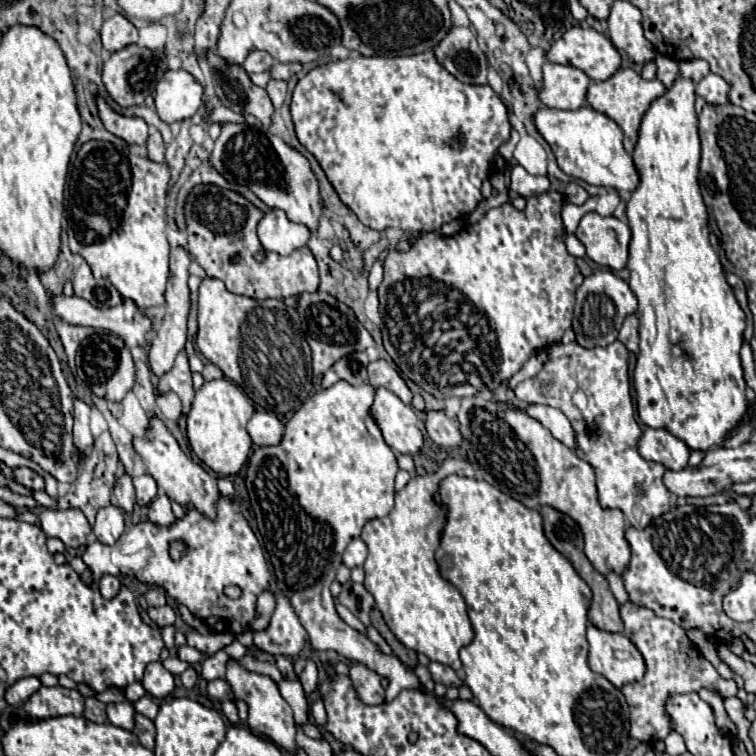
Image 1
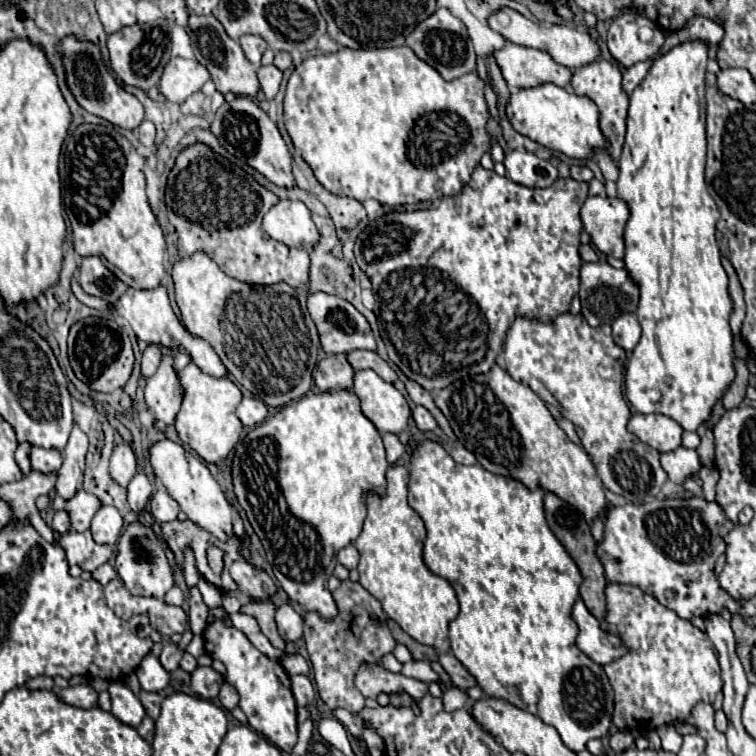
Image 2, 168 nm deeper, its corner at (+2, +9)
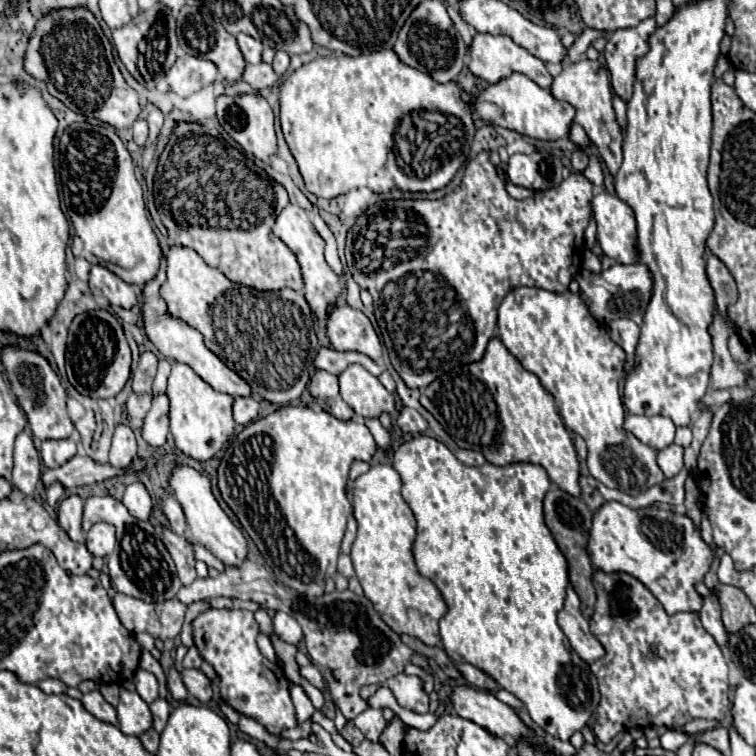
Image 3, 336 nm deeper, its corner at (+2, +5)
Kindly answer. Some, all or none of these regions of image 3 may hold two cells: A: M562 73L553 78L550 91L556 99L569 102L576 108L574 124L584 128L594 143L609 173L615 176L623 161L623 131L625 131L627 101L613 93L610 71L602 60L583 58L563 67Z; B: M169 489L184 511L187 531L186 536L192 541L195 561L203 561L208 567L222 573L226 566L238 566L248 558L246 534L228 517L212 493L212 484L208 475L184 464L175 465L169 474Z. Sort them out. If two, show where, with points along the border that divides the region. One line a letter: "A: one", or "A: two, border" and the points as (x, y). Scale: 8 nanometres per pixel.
A: two, border (615, 95), (612, 98), (612, 105), (615, 118), (622, 131)
B: two, border (192, 543), (196, 542), (205, 546), (225, 564)

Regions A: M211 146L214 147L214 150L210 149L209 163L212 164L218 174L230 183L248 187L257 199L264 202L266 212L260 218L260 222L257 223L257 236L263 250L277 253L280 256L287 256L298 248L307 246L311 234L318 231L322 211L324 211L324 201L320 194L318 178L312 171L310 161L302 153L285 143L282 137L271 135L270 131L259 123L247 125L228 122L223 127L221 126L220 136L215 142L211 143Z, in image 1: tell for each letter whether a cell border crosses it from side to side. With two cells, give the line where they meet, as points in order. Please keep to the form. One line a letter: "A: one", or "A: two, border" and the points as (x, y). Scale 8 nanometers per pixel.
A: two, border (266, 209), (279, 208), (293, 222), (303, 224), (311, 233)

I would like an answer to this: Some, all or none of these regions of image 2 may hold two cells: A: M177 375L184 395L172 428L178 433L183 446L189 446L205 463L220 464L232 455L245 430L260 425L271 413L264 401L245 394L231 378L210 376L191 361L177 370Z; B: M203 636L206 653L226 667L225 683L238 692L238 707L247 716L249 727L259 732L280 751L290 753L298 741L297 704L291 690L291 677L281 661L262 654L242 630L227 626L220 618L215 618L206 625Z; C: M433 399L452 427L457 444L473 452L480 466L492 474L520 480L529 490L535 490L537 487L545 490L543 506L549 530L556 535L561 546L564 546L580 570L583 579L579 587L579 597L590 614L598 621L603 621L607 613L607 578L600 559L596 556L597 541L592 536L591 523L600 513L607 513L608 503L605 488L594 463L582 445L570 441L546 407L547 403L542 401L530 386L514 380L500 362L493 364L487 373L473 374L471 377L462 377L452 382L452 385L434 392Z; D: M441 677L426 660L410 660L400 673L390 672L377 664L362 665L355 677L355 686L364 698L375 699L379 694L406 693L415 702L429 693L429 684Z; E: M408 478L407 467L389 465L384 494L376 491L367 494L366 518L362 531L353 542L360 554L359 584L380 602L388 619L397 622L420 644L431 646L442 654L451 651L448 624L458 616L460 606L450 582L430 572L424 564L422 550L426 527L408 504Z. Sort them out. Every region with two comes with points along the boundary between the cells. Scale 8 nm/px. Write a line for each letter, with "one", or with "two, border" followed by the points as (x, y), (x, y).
A: two, border (244, 393), (235, 408), (235, 415), (246, 429)
B: one
C: two, border (545, 491), (552, 491), (573, 505), (590, 523)
D: two, border (400, 673), (421, 679), (428, 684)
E: one

